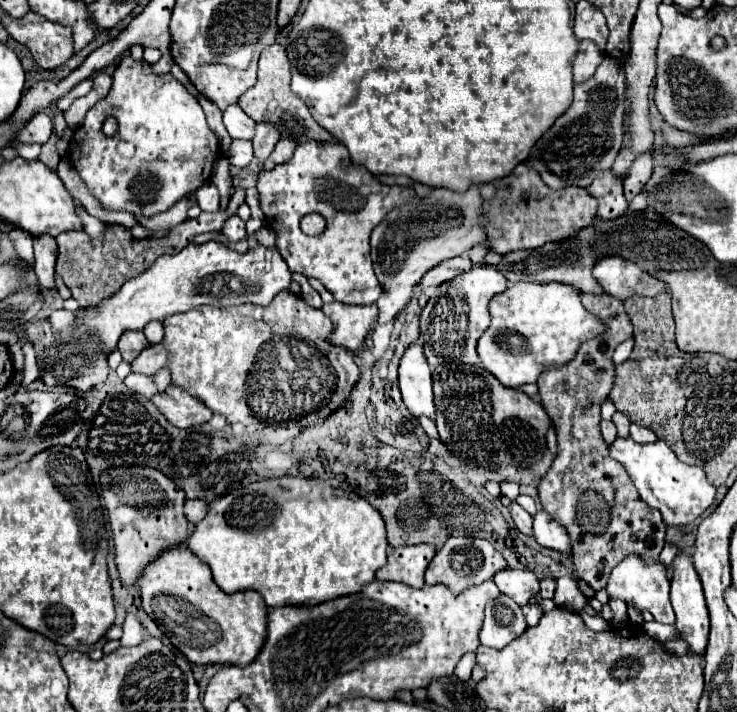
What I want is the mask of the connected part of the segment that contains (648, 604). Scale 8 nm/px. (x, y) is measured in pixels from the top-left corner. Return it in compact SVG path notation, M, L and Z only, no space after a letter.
M628 556L622 564L618 564L612 570L606 590L608 590L610 598L620 598L626 604L634 604L638 610L648 610L654 616L656 622L674 624L674 620L676 620L672 604L670 604L670 582L666 578L664 564L660 564L660 562L652 564L652 566L646 566L642 558Z

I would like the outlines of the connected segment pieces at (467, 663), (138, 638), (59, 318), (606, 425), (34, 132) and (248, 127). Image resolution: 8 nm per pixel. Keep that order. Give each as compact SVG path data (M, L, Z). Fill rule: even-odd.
M466 654L466 656L458 662L454 674L456 674L460 680L470 680L470 674L472 674L474 664L476 664L476 656L474 656L474 654Z
M132 612L126 614L126 622L124 622L122 628L124 628L124 634L122 634L122 640L120 640L122 646L138 646L146 638L146 630L144 630L142 622Z
M56 310L56 312L52 312L50 320L52 320L52 328L54 328L54 330L64 330L64 328L68 328L68 326L74 326L76 314L72 314L72 312L68 312L68 310Z
M600 420L600 434L602 434L606 446L610 446L614 442L614 438L616 438L616 426L614 426L614 422L612 420Z
M38 112L38 114L34 114L34 116L30 118L28 124L24 124L24 126L18 130L16 138L18 138L20 142L26 142L26 144L32 144L32 142L44 144L44 142L50 138L50 134L52 134L52 120L48 118L46 112Z
M238 104L224 110L224 126L232 138L240 140L252 140L256 134L256 122L246 116L246 112Z

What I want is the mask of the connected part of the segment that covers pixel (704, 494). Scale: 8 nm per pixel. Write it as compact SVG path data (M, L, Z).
M616 438L616 442L610 446L610 456L624 466L638 490L640 500L644 500L650 508L656 508L668 526L692 524L712 506L716 498L716 488L706 480L704 470L700 466L680 462L672 448L662 440L654 444L636 444L632 438Z

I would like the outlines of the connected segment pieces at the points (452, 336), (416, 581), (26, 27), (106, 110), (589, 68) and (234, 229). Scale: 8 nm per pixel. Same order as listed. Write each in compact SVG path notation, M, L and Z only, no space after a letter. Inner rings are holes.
M474 266L470 272L440 284L420 316L420 332L424 340L424 354L430 366L438 364L480 364L476 344L490 326L488 302L494 294L504 292L506 278L494 266Z
M416 544L406 548L396 548L388 556L388 564L376 572L376 580L402 582L412 588L424 586L424 570L434 558L436 548L430 544Z
M4 12L2 24L16 42L30 50L36 64L44 70L54 70L72 56L72 34L54 32L54 22L36 12L28 12L22 18L12 18Z
M124 56L112 74L110 94L96 102L88 110L82 126L74 130L68 156L104 208L132 212L136 216L154 216L166 212L180 198L192 194L198 186L210 180L220 148L214 132L206 124L202 106L172 74L154 74L146 60ZM108 116L118 120L118 130L114 136L104 136L102 132L102 124Z
M582 40L580 52L574 60L574 82L580 84L590 76L594 76L600 62L602 62L602 50L592 40Z
M236 214L228 216L226 222L224 222L224 226L222 226L222 234L224 234L230 242L238 242L238 240L242 240L242 238L246 236L244 222L242 222Z

